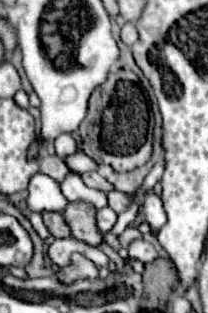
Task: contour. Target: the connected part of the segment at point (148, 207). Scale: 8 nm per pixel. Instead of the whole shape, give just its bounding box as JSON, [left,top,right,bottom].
[143,193,165,233]

